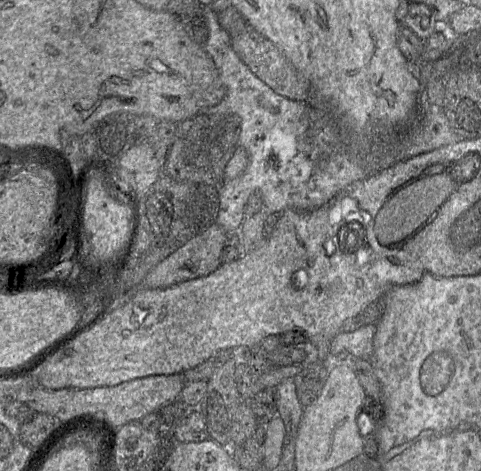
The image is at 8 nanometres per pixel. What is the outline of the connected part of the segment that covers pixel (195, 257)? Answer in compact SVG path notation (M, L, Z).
M212 224L150 270L143 280L143 286L165 288L209 275L221 265L221 253L227 240L228 234L218 224Z

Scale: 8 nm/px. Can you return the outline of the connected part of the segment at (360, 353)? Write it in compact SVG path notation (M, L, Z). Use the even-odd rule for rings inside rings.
M376 324L362 325L354 332L339 332L330 344L330 355L348 352L356 358L370 359Z

